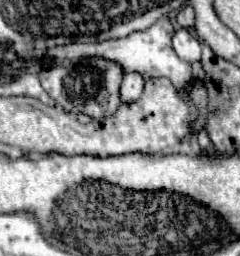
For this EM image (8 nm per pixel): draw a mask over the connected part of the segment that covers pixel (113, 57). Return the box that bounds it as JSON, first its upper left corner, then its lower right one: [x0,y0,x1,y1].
[46,17,192,89]

